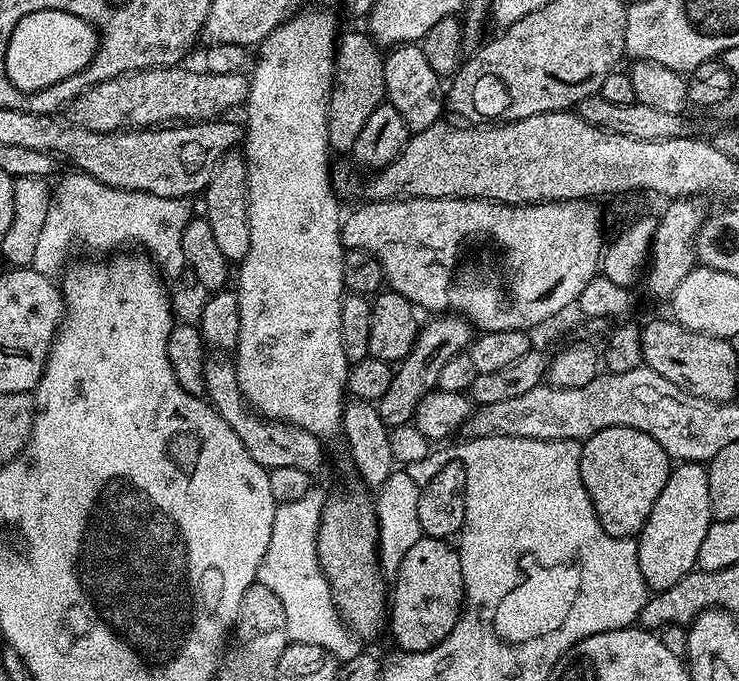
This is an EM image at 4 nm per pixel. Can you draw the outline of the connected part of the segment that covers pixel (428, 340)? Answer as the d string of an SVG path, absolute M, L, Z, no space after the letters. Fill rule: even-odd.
M440 314L429 320L432 321L425 328L423 325L417 331L416 341L410 354L406 354L406 358L399 361L386 394L382 394L382 398L378 401L382 422L390 430L407 425L413 419L418 402L422 402L422 398L436 388L438 373L442 370L442 366L446 366L450 358L465 351L474 339L472 325L463 318Z

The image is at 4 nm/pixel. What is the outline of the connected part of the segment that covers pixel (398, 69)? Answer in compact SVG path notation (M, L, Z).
M419 43L397 44L389 52L392 53L384 56L384 95L387 103L402 114L402 122L406 122L409 133L421 132L441 123L443 116L440 115L446 112L446 88L441 76L430 70L430 62L426 62L426 54L422 54Z

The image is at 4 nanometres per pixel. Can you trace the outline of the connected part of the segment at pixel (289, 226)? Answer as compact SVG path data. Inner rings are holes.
M308 8L297 11L283 20L264 41L259 44L256 65L248 80L248 113L242 119L242 155L248 167L248 225L250 226L250 246L244 259L239 261L240 273L235 273L234 291L238 298L238 343L234 349L234 363L238 386L245 400L263 419L278 420L281 424L293 424L310 434L327 438L340 432L340 419L346 403L349 362L342 346L342 306L346 289L342 278L345 247L340 240L342 211L337 193L332 187L332 172L328 168L328 95L332 93L332 71L336 65L336 16L324 8Z

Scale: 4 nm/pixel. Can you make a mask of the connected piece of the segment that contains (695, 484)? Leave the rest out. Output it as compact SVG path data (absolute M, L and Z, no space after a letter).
M700 462L677 463L666 478L666 486L662 486L662 494L658 494L658 502L654 502L654 510L650 510L650 518L646 518L636 540L638 570L653 593L666 591L696 568L702 538L706 538L706 530L713 522L707 467Z

